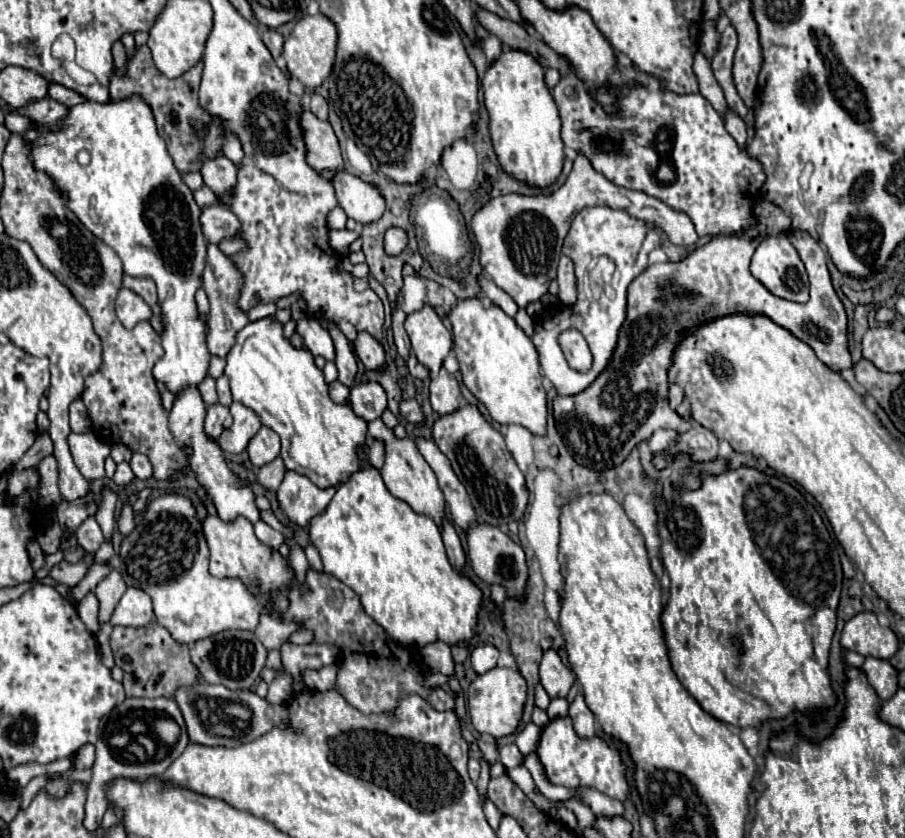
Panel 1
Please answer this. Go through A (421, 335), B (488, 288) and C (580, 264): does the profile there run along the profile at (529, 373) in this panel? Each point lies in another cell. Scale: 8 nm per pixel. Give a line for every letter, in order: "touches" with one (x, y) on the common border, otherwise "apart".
A: touches (451, 331)
B: touches (504, 311)
C: touches (538, 356)

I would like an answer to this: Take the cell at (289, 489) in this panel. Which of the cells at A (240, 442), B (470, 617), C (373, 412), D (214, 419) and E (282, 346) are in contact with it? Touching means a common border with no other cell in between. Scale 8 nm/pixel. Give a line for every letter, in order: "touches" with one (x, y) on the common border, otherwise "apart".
A: apart
B: touches (324, 509)
C: apart
D: apart
E: touches (311, 479)

